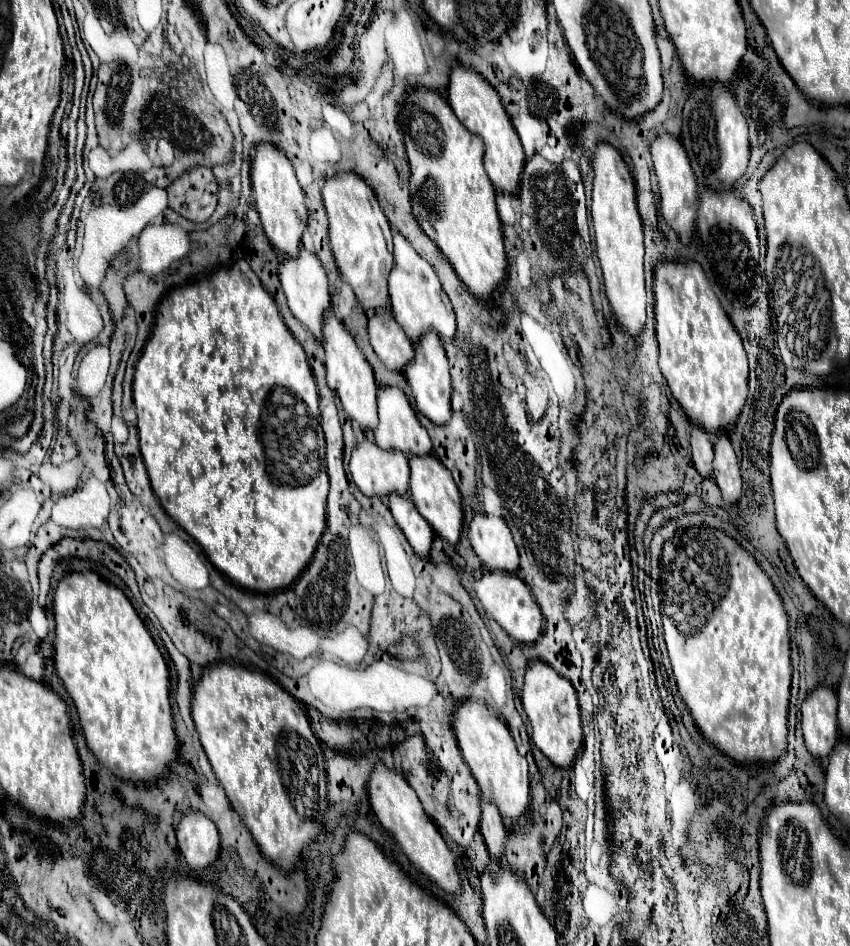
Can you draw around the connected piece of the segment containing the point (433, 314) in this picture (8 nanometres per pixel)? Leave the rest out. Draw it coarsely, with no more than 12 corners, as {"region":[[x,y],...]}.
{"region":[[394,233],[392,315],[412,343],[456,337],[432,265]]}

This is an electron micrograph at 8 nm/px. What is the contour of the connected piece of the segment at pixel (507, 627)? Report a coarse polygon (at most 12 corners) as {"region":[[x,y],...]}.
{"region":[[484,573],[474,589],[514,643],[538,641],[544,617],[510,573]]}

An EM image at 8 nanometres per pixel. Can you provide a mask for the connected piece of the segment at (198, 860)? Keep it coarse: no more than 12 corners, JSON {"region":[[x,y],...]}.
{"region":[[198,811],[176,825],[190,869],[210,867],[220,851],[216,825]]}

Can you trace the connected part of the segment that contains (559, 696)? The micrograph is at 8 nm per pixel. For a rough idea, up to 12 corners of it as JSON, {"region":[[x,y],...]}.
{"region":[[544,661],[526,671],[532,743],[560,769],[582,747],[572,683]]}

